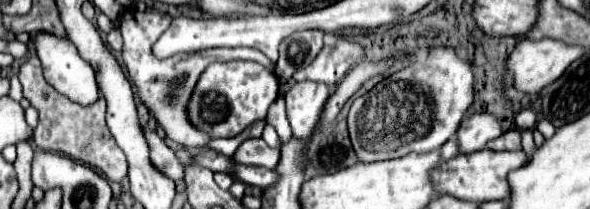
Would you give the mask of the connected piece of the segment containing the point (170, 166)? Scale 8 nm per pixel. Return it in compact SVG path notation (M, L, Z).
M145 131L145 137L147 137L147 143L151 147L151 159L153 159L155 167L159 171L163 171L165 175L169 175L173 181L181 179L183 177L183 167L181 167L181 163L177 163L175 155L173 155L173 149L165 143L165 139L159 137L153 131Z

